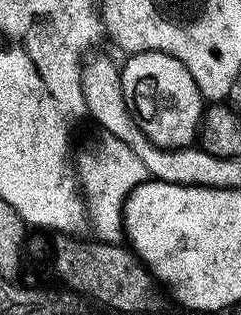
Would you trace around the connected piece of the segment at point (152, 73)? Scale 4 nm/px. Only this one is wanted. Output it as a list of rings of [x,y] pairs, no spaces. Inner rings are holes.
[[[144,50],[142,54],[131,54],[124,59],[121,66],[121,83],[123,96],[127,100],[127,108],[139,128],[159,148],[164,150],[184,150],[194,145],[201,129],[201,119],[207,109],[206,99],[201,97],[199,84],[191,77],[191,72],[175,60],[175,56],[167,56],[163,52]]]

